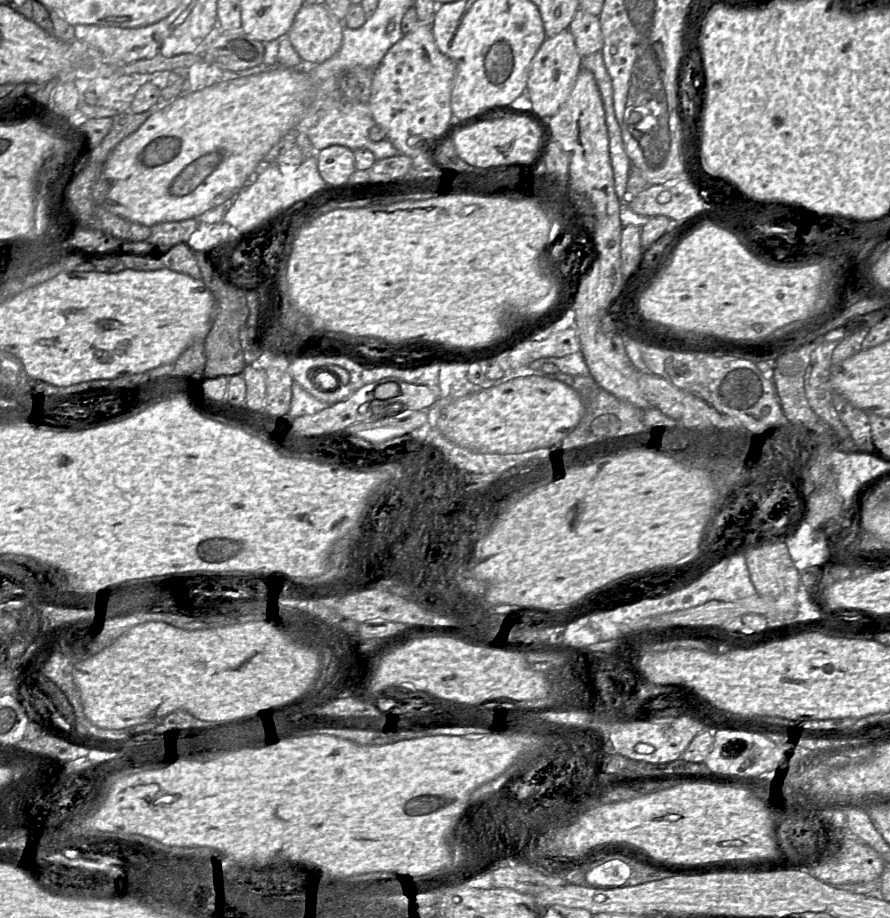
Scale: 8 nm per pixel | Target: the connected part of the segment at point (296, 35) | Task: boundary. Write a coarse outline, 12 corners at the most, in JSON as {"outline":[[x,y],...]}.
{"outline":[[304,3],[287,37],[306,65],[339,51],[343,22]]}

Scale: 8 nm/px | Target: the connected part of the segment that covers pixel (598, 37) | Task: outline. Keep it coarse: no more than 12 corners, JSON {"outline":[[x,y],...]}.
{"outline":[[578,9],[569,26],[581,57],[601,52],[599,16]]}

